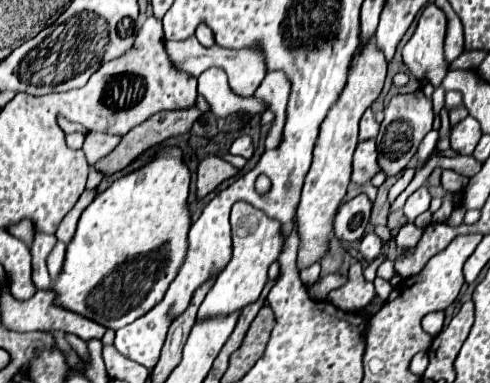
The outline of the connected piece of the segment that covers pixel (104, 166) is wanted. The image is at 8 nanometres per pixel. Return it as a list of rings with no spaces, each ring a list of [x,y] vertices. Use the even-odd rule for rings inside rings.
[[[198,95],[198,101],[196,101],[194,107],[184,110],[161,111],[156,113],[154,117],[148,117],[142,125],[136,125],[134,129],[130,129],[130,133],[126,133],[122,137],[122,141],[118,143],[118,147],[114,149],[114,153],[108,153],[106,157],[102,157],[94,165],[94,169],[100,171],[104,177],[110,177],[110,175],[122,171],[124,167],[128,167],[130,163],[134,163],[144,153],[144,149],[154,148],[171,136],[174,137],[178,134],[189,133],[194,122],[204,115],[204,113],[208,113],[208,111],[210,111],[210,105],[206,103],[206,99],[202,95]]]

